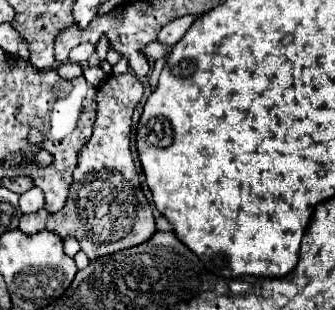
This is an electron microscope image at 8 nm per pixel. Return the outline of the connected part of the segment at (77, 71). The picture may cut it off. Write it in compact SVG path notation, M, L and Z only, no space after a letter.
M66 62L66 64L60 64L56 68L56 72L62 76L62 78L76 78L82 74L82 68L80 64L72 64L72 62Z

